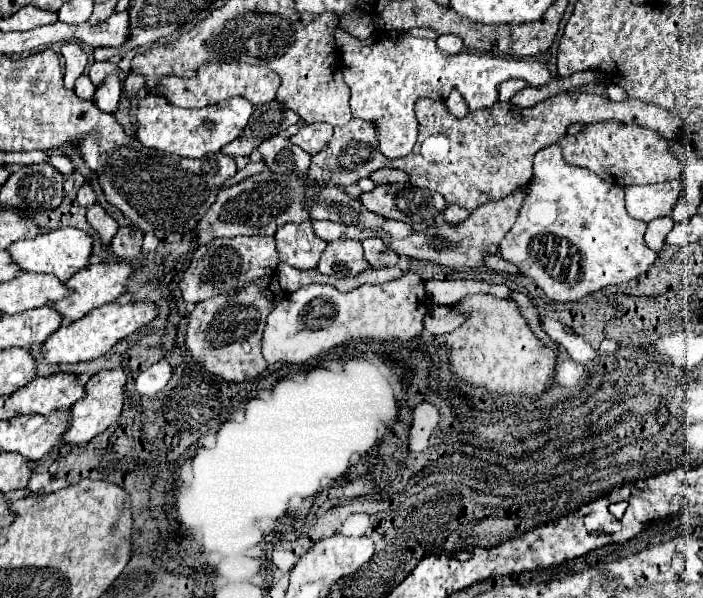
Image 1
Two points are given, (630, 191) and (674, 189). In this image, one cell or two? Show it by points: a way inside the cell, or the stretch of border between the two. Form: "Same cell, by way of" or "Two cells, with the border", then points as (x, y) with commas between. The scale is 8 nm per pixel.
Same cell, by way of (654, 198)

